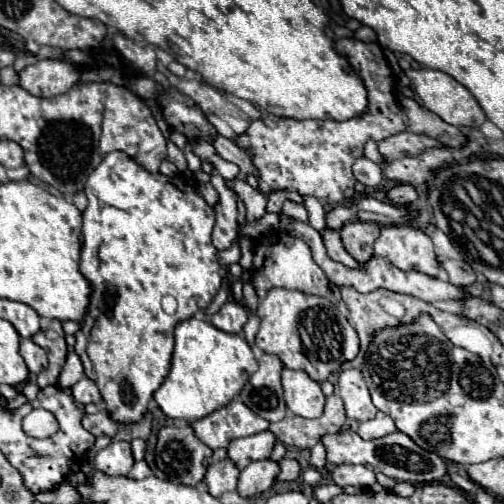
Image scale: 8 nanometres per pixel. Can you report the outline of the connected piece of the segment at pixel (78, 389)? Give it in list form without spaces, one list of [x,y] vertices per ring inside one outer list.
[[[82,377],[74,387],[70,387],[72,391],[72,397],[76,403],[82,403],[82,405],[88,405],[88,403],[96,403],[96,405],[102,405],[102,395],[96,387],[94,381],[90,381],[88,377]]]

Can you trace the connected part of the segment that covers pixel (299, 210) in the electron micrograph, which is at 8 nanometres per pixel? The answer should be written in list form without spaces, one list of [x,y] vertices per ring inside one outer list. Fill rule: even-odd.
[[[286,199],[282,211],[284,211],[288,217],[296,219],[296,221],[306,221],[306,219],[308,219],[308,211],[306,211],[306,207],[304,207],[302,203],[294,203],[294,201],[288,201],[288,199]]]

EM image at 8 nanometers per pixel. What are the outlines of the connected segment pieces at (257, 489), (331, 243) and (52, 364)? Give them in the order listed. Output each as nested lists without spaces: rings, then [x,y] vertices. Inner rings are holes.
[[[272,459],[254,461],[246,469],[242,469],[236,491],[240,493],[240,497],[246,497],[246,499],[262,495],[274,485],[278,473],[280,473],[278,461],[272,461]]]
[[[324,227],[322,237],[324,237],[326,251],[328,251],[328,255],[330,255],[334,261],[344,263],[346,267],[358,267],[358,263],[356,263],[356,261],[346,253],[346,249],[342,247],[342,241],[340,241],[340,235],[338,235],[338,231],[336,231],[336,229]]]
[[[50,321],[50,325],[46,329],[40,329],[32,337],[32,341],[38,343],[48,353],[48,369],[38,375],[38,381],[36,381],[38,387],[56,385],[56,379],[66,361],[66,341],[64,341],[62,325],[58,321]]]

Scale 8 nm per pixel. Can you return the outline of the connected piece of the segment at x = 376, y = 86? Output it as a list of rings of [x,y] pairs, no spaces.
[[[338,39],[336,49],[348,57],[352,69],[362,77],[368,89],[366,113],[340,123],[334,119],[276,119],[278,127],[274,129],[264,125],[264,121],[252,121],[248,131],[240,135],[238,145],[252,151],[252,161],[260,171],[258,183],[262,191],[298,191],[300,195],[312,195],[320,201],[342,203],[354,195],[356,179],[352,175],[352,163],[362,157],[366,141],[380,141],[406,129],[406,115],[394,91],[394,75],[380,45],[358,39]]]

